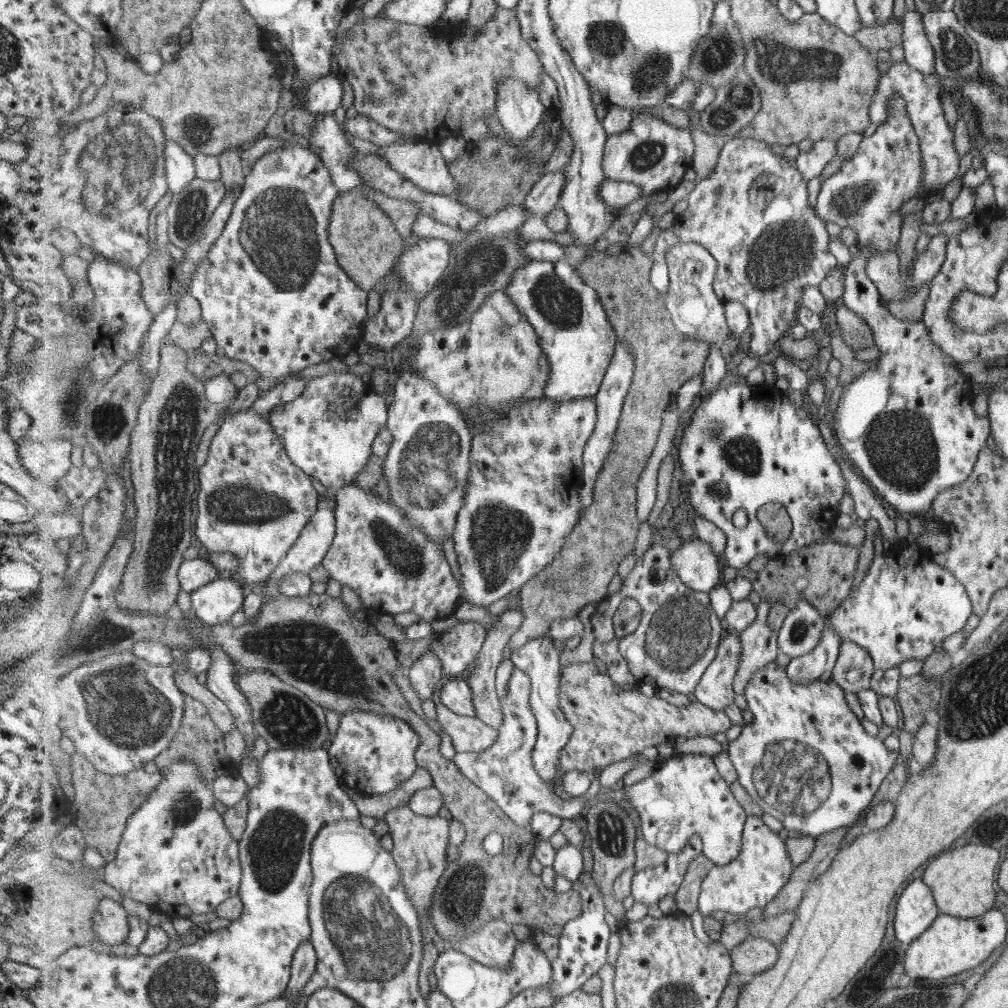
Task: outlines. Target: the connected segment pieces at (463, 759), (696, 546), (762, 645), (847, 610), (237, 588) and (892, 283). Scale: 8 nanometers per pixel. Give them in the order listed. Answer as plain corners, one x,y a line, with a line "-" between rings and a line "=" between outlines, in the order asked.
517,667
513,670
511,678
507,695
501,699
505,721
498,730
497,741
479,753
455,751
451,760
460,766
465,776
480,785
494,801
497,801
497,804
508,813
512,822
521,827
531,827
533,816
537,812
550,812
564,819
576,817
583,810
585,802
599,794
601,790
601,782
598,781
599,772
593,770
593,774
589,775
591,777
589,790
577,797
561,796
553,790
551,784
545,782
533,764
533,749
536,747
539,732
538,720
530,705
532,678
=
699,538
673,549
673,570
689,589
699,593
710,594
723,576
715,550
=
769,602
760,603
754,624
741,632
743,653
734,682
735,692
741,696
745,694
751,678
757,672
770,666
779,656
778,634
775,634
771,630
771,626
767,624
767,616
770,614
771,606
772,604
=
913,542
905,548
897,547
894,551
893,582
885,582
885,556
877,554
871,568
856,590
830,615
832,630
843,642
855,642
868,650
876,664
876,669
889,670
907,660
925,660
936,650
944,638
958,632
972,613
970,598
964,592
964,586
937,562
934,555
=
226,574
190,594
196,617
211,628
230,623
245,600
245,592
241,586
235,576
=
895,251
878,252
867,263
869,278
875,282
880,296
885,301
902,300
908,297
899,282
898,257

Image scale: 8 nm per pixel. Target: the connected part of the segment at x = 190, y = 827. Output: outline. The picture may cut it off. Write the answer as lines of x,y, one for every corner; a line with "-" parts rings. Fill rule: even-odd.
173,761
161,774
163,780
146,799
139,800
140,806
128,817
116,858
106,863
101,872
103,880
127,898
157,906
169,919
215,913
221,903
240,894
244,877
240,841
229,832
224,817
215,806
213,786
199,776
199,766
195,762

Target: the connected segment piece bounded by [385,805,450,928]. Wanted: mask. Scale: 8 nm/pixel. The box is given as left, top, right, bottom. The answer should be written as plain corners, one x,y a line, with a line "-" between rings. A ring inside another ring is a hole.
408,805
401,808
393,808
385,818
389,833
394,838
395,848
393,856
405,881
405,888
409,896
413,898
417,914
421,916
423,928
430,920
431,908
433,908
433,896
441,878
447,871
447,848
449,848
449,820
435,816
420,816
411,810

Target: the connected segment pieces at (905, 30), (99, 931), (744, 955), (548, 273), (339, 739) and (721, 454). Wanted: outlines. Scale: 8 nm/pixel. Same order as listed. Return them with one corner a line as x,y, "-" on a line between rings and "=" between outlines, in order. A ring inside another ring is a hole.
920,9
903,14
901,41
904,61
911,68
925,75
934,72
934,52
923,32
=
102,898
93,913
93,928
99,941
109,945
127,942
130,932
128,916
127,910
117,900
=
748,936
730,953
735,970
747,982
753,981
755,975
771,969
779,959
779,948
774,942
753,936
=
565,260
558,262
529,262
524,267
521,267
517,272
512,276
509,286
504,289
509,292
509,298
515,301
519,311
523,315
529,317
529,321
533,327
536,328
537,335
540,336
541,347
545,351
545,355
549,357
549,363
551,363
551,378
549,378
549,384
547,384
546,397
557,399
558,401
568,401
573,399
583,399
583,398
592,398
595,397
601,389
603,379
605,378
606,372
608,371
609,365
612,363
613,356
616,355
616,346
619,343
618,332
614,329
612,322
610,321
608,312
596,291
596,288
593,288
592,285
589,285
587,281
581,276
580,272
576,270
571,263
567,263
=
367,710
352,711
341,715
328,756
346,790
368,797
393,792
409,780
417,772
416,752
419,746
420,734
407,720
=
735,382
730,386
728,385
726,388
717,390
713,394
708,394
708,396
702,399
703,404
695,409
695,414
693,413
693,416
691,416
693,420
691,420
691,422
689,421
689,425
684,428
682,440
680,441
678,459
681,464
681,469
683,470
682,481
685,482
685,486
687,486
687,492
689,492
688,497
694,510
700,516
703,516
703,518
709,518
709,520
713,521
713,524
717,524
717,526
727,534
728,543
726,551
724,552
727,564
736,569
746,569
747,564
749,564
753,558
757,558
759,554
767,554
772,558
781,555
787,556
787,554
793,553
795,550
805,549
805,547
809,547
809,545
822,542
822,536
825,530
829,530
829,528
835,526
835,519
841,514
839,506
841,506
843,496
845,496
845,493
851,494
851,492
849,492
849,488
847,488
847,482
845,482
845,476
843,476
841,463
837,462
837,458
835,458
831,450
829,450
829,446
827,446
824,436
821,436
819,426
817,426
817,422
813,416
807,414
807,409
803,406
795,409
795,406
793,406
794,402
789,400
789,396
787,396
786,392
777,390
774,385
749,386
747,382
-
717,401
724,402
724,405
721,406
719,410
713,410
713,412
709,412
709,414
717,414
717,416
713,416
711,420
713,420
715,424
719,424
719,428
717,428
717,430
703,430
703,414
705,414
705,410
709,410
709,408
705,408
705,402
-
717,484
725,484
725,486
727,486
728,491
725,495
715,492
715,486
717,486
-
769,502
783,502
783,504
787,506
787,510
789,510
789,514
791,514
791,518
793,518
793,522
795,522
795,528
793,528
793,532
791,532
791,540
787,540
787,542
777,542
775,538
769,538
767,528
765,528
761,522
755,522
755,520
759,520
759,518
757,518
759,508
761,508
763,504
769,504
-
739,510
744,510
748,519
747,524
743,528
735,526
735,512
739,512

